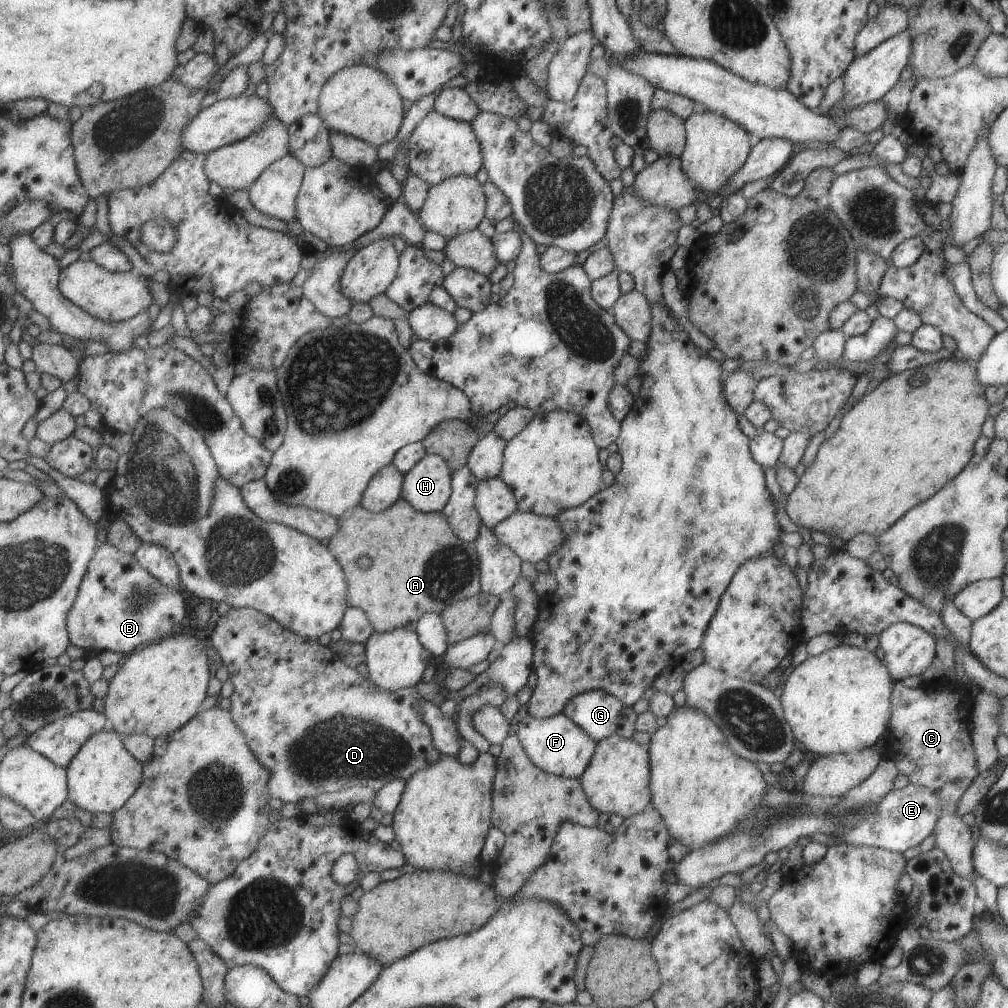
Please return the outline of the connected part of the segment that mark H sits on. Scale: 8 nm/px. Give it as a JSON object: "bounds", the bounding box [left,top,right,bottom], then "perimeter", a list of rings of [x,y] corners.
{"bounds":[402,455,453,512],"perimeter":[[[428,455],[408,474],[402,497],[422,512],[442,512],[453,494],[453,473],[440,455]]]}

